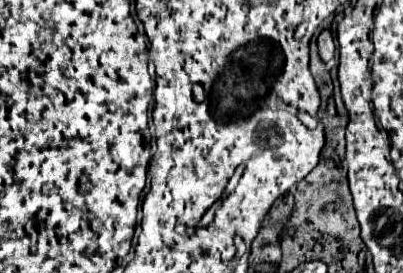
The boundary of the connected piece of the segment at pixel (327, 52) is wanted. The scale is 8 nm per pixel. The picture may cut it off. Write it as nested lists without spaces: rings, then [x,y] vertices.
[[[324,29],[318,37],[318,53],[322,57],[322,61],[330,61],[334,57],[334,39],[332,39],[332,31],[330,29]]]

